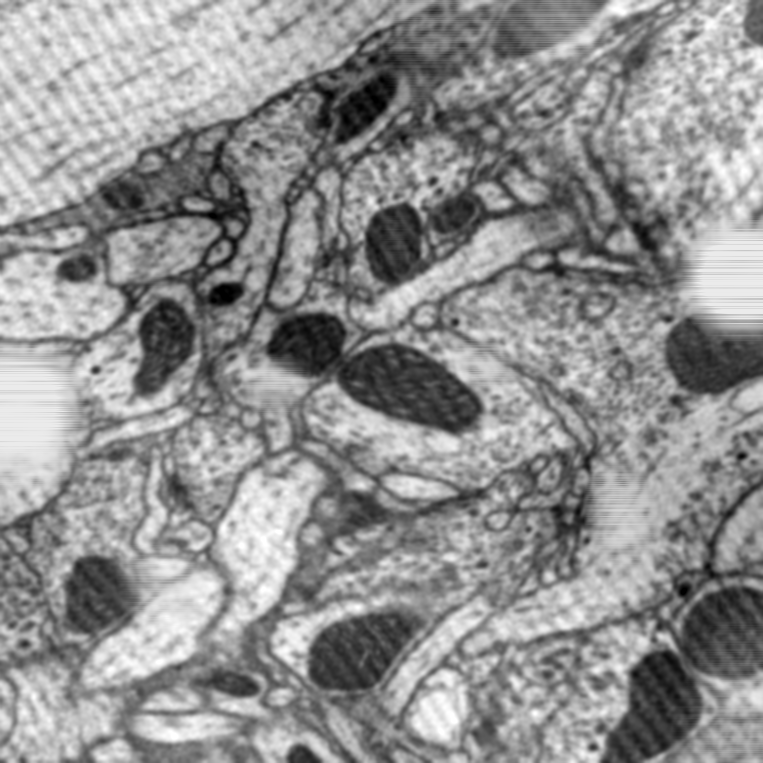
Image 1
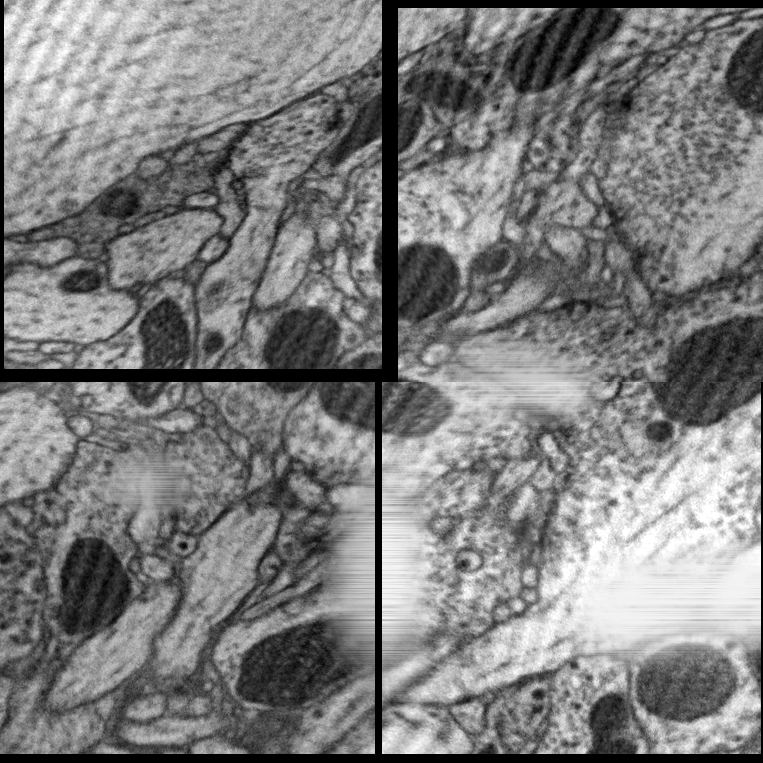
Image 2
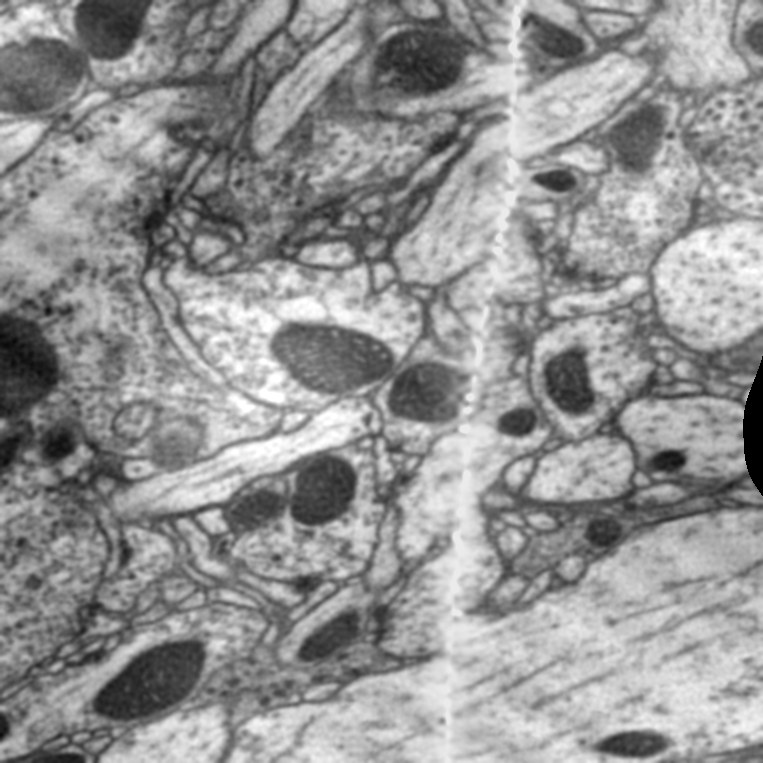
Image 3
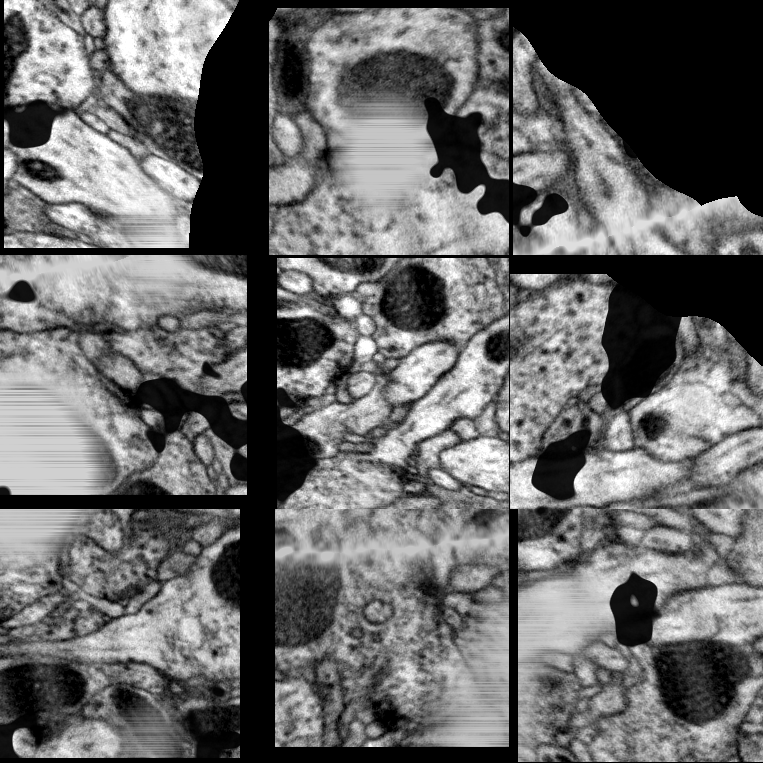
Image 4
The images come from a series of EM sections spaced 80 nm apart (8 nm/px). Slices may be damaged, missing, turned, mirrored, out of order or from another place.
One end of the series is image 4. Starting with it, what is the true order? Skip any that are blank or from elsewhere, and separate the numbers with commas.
4, 2, 1, 3

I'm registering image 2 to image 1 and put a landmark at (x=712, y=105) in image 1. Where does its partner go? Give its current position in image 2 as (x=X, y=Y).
(x=696, y=157)

